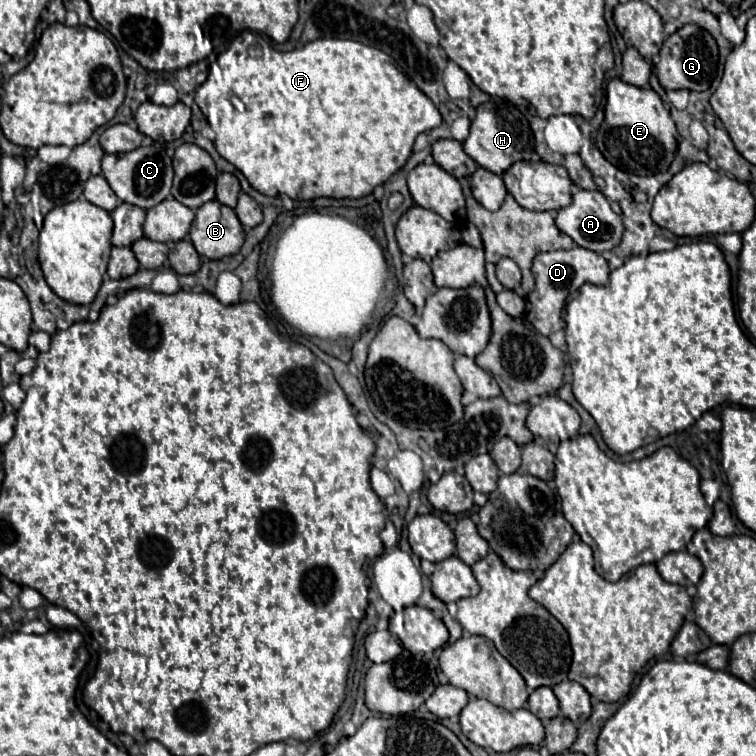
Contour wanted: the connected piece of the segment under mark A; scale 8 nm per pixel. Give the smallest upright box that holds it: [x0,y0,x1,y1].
[556,190,624,254]

